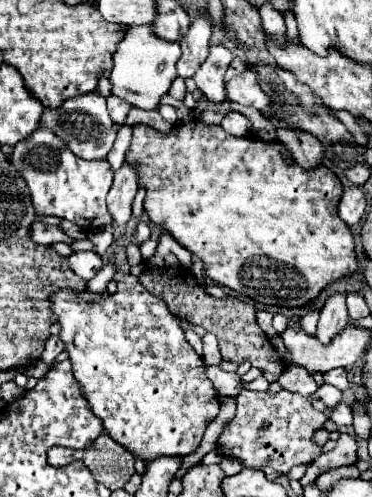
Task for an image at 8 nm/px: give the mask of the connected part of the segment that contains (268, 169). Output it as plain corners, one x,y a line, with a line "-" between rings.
192,119
188,123
178,123
174,125
168,133
160,133
148,125
134,125
132,127
132,143
130,149
126,153
126,161
130,161
130,165
134,167
134,171
138,173
138,187
146,189
146,199
144,199
144,209
146,215
150,217
150,223
154,223
156,227
160,227
162,231
168,231
182,247
186,247
196,259
200,259
204,263
204,273
206,277
210,277
212,281
230,287
234,291
240,291
246,297
252,297
260,303
266,305
278,305
278,307
298,307
302,303
308,303
310,299
318,297
318,293
332,281
336,281
338,277
356,271
356,253
354,253
354,241
350,235
348,225
338,217
336,207
338,201
344,193
344,187
340,183
340,179
336,177
336,173
332,173
328,167
324,165
316,165
312,169
304,169
300,167
296,161
286,163
280,157
280,149
286,149
284,143
280,141
272,141
266,143
258,137
230,137
220,125
206,125
204,121

